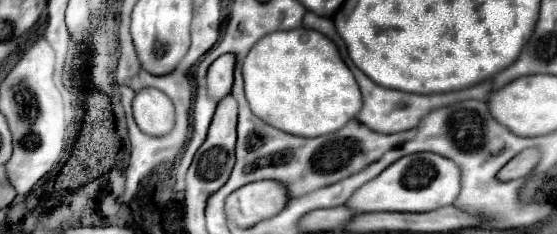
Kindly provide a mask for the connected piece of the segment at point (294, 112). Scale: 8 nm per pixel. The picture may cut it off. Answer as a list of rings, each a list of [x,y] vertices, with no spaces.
[[[293,29],[265,35],[243,63],[245,97],[251,111],[267,125],[301,137],[333,133],[363,107],[359,85],[343,63],[337,45],[319,31]]]

